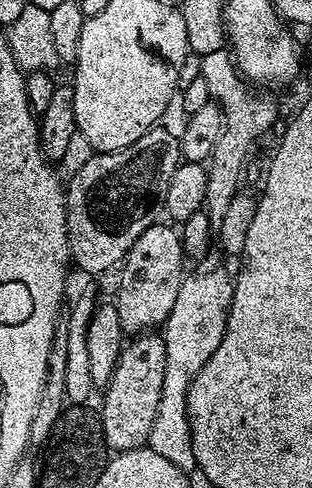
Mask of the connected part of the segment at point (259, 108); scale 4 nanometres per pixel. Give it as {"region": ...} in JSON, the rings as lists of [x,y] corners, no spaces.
{"region":[[[222,49],[215,53],[205,53],[201,57],[201,73],[199,78],[205,81],[205,86],[209,88],[212,100],[218,103],[223,112],[223,131],[220,133],[219,140],[216,141],[215,149],[210,155],[209,166],[207,167],[207,188],[205,197],[207,198],[205,207],[209,212],[209,219],[212,224],[217,225],[217,241],[219,239],[223,250],[235,257],[240,256],[245,247],[245,240],[248,237],[250,222],[256,212],[257,201],[254,196],[237,195],[239,191],[239,174],[243,171],[243,162],[247,159],[247,154],[251,151],[251,146],[266,133],[271,127],[271,122],[279,115],[279,107],[267,95],[258,95],[249,86],[248,80],[244,79],[235,61],[232,52]]]}

